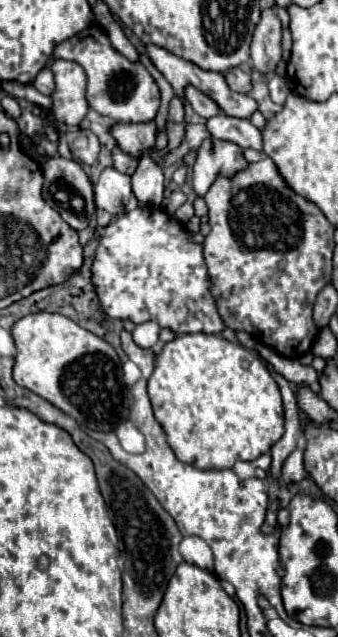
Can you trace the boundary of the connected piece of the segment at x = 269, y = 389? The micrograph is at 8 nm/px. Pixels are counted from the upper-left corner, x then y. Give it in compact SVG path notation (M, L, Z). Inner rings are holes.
M197 332L167 342L149 378L149 398L175 456L199 470L221 470L231 468L237 460L255 460L267 454L285 432L279 386L271 378L267 366L241 344L215 334Z

